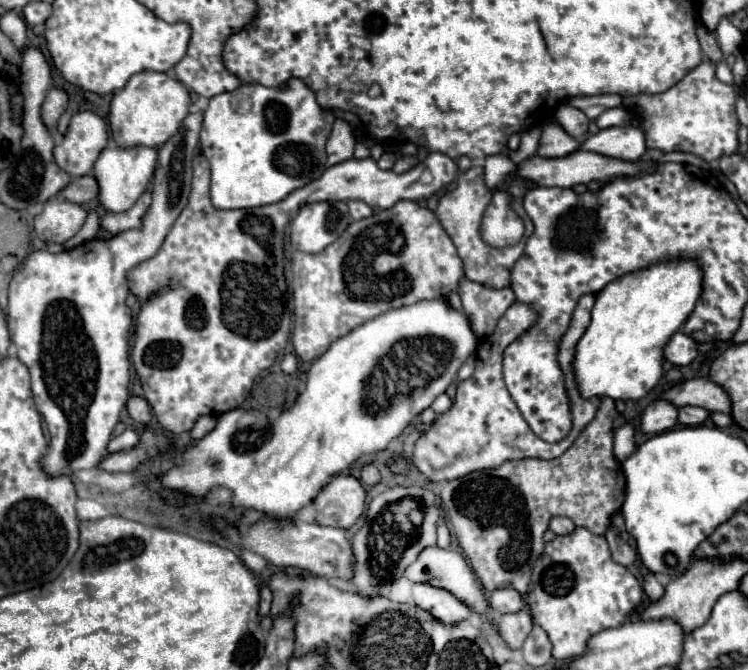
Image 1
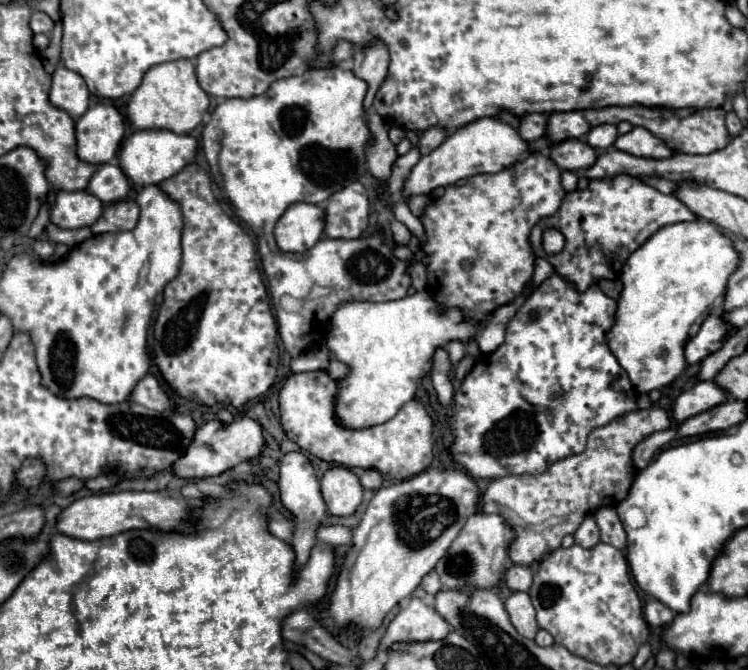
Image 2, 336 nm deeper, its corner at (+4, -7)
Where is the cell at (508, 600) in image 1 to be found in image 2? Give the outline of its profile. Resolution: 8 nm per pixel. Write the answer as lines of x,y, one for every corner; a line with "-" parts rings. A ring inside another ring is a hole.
514,564
508,572
506,572
506,586
510,588
510,590
516,590
516,592
526,592
528,588
530,588
530,584
532,584
532,576
534,576
534,572
532,572
532,568
530,566
518,566
518,564

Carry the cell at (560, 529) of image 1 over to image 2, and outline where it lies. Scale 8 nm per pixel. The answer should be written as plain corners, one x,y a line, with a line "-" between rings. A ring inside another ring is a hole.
586,516
586,520
580,524
580,528
574,534
574,540
582,546
582,548
594,548
600,542
600,530
594,522
592,516

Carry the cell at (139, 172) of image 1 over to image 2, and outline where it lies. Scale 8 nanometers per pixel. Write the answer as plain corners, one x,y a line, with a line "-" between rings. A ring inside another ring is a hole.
160,128
138,130
124,140
120,150
120,166
126,172
126,176
138,186
160,184
162,180
176,176
184,166
193,163
196,150
198,150
198,140
190,134
188,136
176,134
172,130
160,130

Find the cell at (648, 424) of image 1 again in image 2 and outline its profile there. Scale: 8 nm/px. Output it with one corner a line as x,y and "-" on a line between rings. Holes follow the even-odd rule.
704,380
694,384
684,394
680,394
678,400
674,402
672,412
676,422
684,422
686,418
706,412
726,400
728,400
728,392
722,386
718,386
714,380

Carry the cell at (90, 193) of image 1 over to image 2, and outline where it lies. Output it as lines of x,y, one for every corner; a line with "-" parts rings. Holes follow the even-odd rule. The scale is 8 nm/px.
100,164
98,172
92,176
90,184
88,184
88,192
98,196
102,202
110,204
116,200
122,200
128,196
130,192
130,180
126,178
126,174
122,172
122,168
118,164

